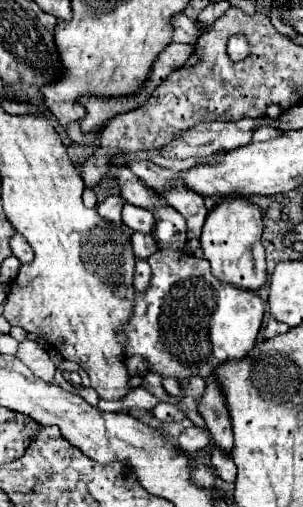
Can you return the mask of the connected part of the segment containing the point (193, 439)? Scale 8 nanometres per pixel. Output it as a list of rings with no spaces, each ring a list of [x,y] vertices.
[[[190,426],[186,428],[180,438],[178,438],[178,448],[182,448],[184,452],[196,452],[202,450],[210,444],[210,432],[206,428],[198,428],[198,426]]]

